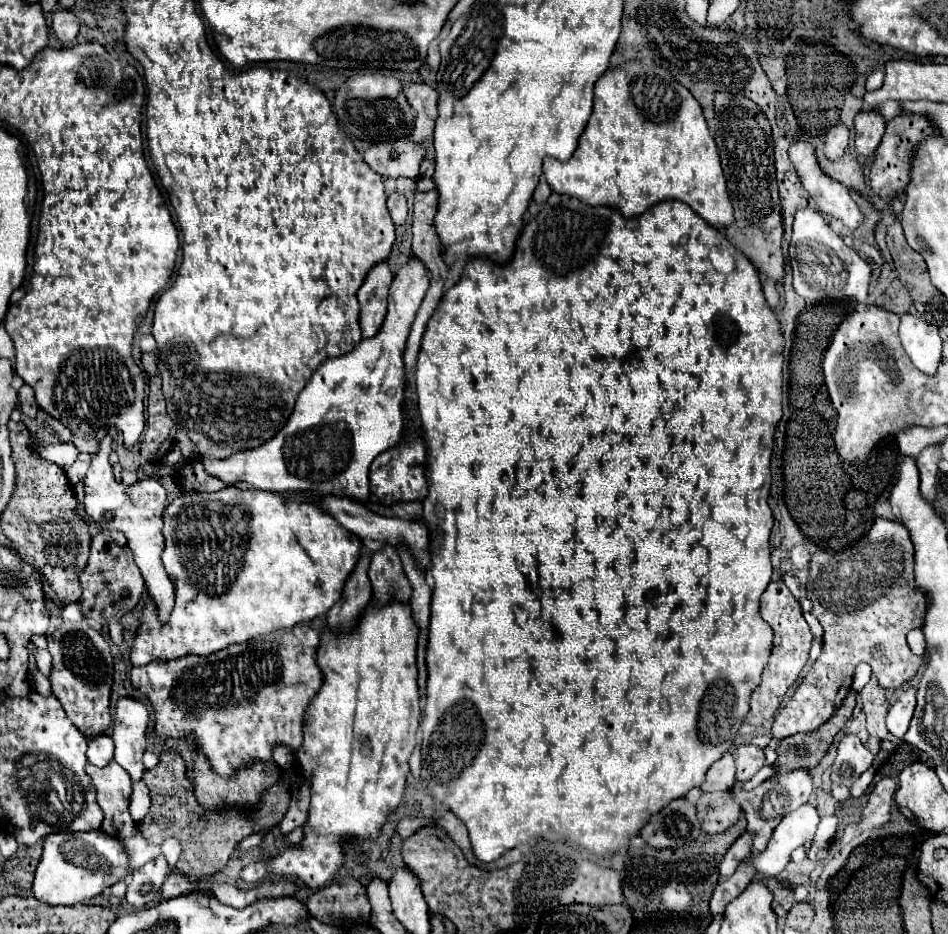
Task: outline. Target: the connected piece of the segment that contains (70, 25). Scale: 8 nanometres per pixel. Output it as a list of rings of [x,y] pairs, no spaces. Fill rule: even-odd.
[[[66,9],[54,11],[52,13],[52,29],[62,43],[70,43],[80,33],[80,21],[72,11],[66,11]]]

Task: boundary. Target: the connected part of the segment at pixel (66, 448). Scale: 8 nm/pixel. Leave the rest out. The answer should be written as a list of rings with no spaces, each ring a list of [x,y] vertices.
[[[32,435],[32,441],[30,441],[30,447],[32,447],[32,451],[34,451],[38,457],[56,463],[56,465],[62,467],[64,471],[68,471],[68,469],[72,467],[72,463],[78,459],[78,453],[80,453],[72,443],[60,443],[60,441],[58,441],[58,443],[48,443],[48,445],[44,445],[44,443],[40,443],[34,435]]]

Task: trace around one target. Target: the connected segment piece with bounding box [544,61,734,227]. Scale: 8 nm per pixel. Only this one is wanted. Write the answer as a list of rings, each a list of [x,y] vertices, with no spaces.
[[[630,61],[606,69],[594,85],[594,111],[580,135],[578,149],[572,153],[572,159],[564,163],[546,157],[544,177],[552,191],[578,197],[588,205],[618,207],[624,217],[636,217],[664,199],[680,199],[712,227],[728,227],[734,221],[720,155],[714,137],[708,131],[700,103],[666,69],[654,63]]]

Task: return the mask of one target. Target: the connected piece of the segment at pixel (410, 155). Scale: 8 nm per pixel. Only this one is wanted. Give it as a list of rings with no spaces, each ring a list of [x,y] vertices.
[[[408,135],[396,141],[372,143],[364,149],[362,157],[382,177],[408,177],[418,181],[426,149],[414,141],[412,135]]]

